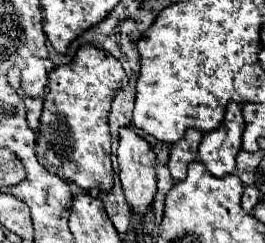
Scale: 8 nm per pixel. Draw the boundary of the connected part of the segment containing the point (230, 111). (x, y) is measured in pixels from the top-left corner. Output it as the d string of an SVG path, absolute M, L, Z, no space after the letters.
M231 101L219 129L203 135L203 141L199 145L199 161L203 161L215 177L223 177L235 171L235 155L241 149L243 129L245 121L241 107L239 103Z

